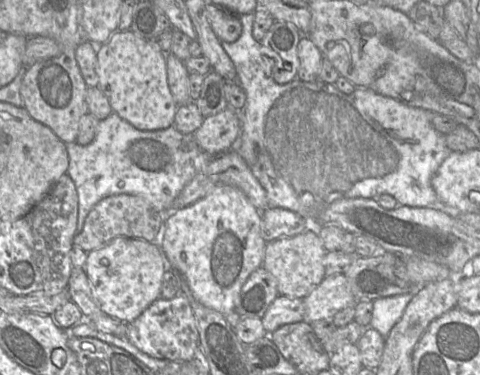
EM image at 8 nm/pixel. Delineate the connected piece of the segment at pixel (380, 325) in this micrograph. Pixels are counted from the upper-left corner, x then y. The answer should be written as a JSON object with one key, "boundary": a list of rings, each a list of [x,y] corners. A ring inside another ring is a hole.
{"boundary":[[[406,293],[373,300],[371,328],[378,331],[384,338],[402,317],[414,294]]]}

